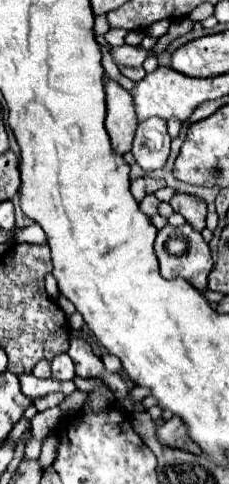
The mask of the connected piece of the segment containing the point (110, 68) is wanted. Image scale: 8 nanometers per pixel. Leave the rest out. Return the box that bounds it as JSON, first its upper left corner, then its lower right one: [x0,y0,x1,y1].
[100,45,135,90]

